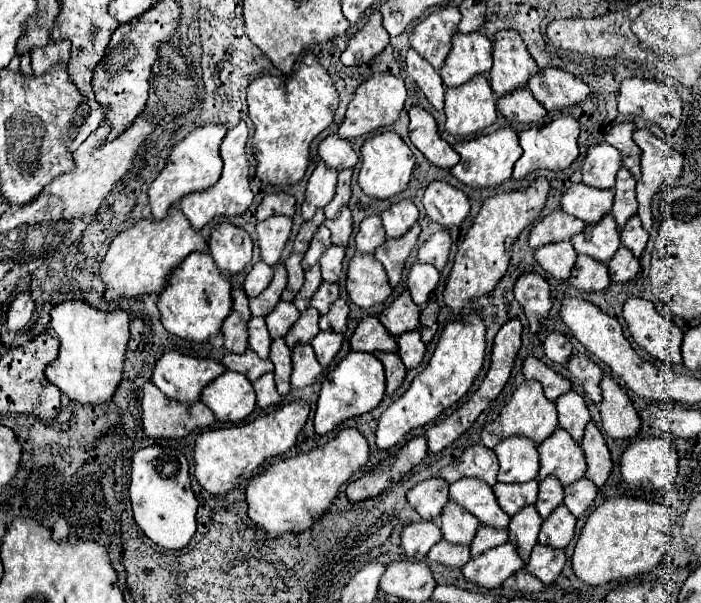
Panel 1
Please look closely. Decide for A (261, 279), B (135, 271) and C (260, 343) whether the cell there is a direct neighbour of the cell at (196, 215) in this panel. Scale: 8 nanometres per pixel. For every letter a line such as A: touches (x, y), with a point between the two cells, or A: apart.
A: apart
B: touches (187, 219)
C: apart

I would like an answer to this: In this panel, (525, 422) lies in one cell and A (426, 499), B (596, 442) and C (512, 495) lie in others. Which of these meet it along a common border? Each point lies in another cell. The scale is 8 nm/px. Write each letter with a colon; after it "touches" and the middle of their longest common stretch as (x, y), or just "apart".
A: apart
B: apart
C: apart

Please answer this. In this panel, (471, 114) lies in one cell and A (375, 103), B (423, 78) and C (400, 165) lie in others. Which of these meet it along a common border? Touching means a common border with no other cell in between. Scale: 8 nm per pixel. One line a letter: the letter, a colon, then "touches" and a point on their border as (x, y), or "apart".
A: apart
B: touches (443, 100)
C: apart

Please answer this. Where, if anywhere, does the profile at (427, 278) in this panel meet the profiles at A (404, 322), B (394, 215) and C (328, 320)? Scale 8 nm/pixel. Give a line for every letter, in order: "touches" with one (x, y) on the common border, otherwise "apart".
A: touches (412, 299)
B: apart
C: apart

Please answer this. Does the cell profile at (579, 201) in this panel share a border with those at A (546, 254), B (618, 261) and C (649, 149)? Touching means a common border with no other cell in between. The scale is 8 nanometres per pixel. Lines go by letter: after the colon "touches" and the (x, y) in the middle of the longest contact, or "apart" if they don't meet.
A: apart
B: apart
C: apart

